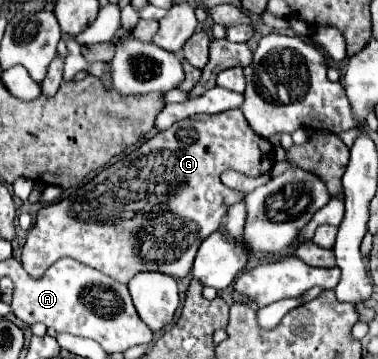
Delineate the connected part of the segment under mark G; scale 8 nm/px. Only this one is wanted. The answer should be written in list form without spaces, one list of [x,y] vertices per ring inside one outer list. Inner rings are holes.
[[[225,110],[215,116],[199,114],[193,118],[185,118],[175,122],[159,136],[149,138],[141,148],[127,154],[117,164],[101,170],[93,180],[71,192],[59,202],[47,204],[37,212],[35,226],[27,234],[27,242],[23,246],[21,264],[33,276],[39,278],[57,258],[73,256],[75,260],[105,272],[107,276],[127,284],[137,272],[163,272],[173,278],[185,278],[191,272],[195,252],[199,244],[219,230],[223,216],[227,214],[229,206],[235,202],[243,202],[245,196],[237,194],[231,188],[225,188],[219,180],[223,170],[240,170],[247,176],[258,176],[260,170],[273,168],[273,146],[257,136],[241,110]],[[115,206],[151,206],[147,212],[137,212],[133,218],[115,218]],[[143,242],[153,242],[153,260],[143,260],[139,256]]]

